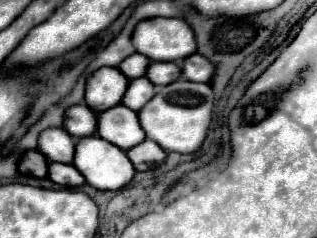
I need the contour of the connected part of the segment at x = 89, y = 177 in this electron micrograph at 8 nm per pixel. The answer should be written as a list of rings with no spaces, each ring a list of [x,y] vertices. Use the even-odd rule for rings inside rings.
[[[93,135],[81,137],[77,141],[73,165],[81,171],[89,185],[103,191],[117,191],[125,187],[135,175],[125,151]]]

